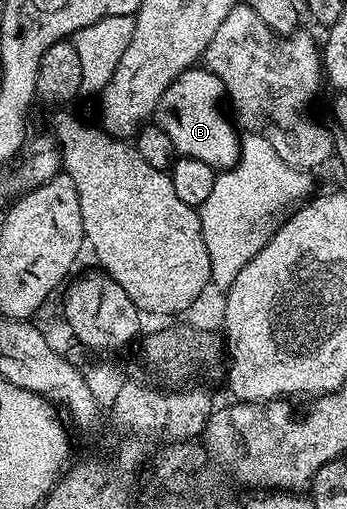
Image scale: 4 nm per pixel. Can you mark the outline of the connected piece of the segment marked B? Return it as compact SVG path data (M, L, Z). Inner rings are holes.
M195 67L183 71L168 91L160 95L156 110L156 124L171 137L178 154L200 159L200 163L208 163L216 171L230 169L242 154L239 130L224 108L225 97L226 88L221 79L211 69Z

